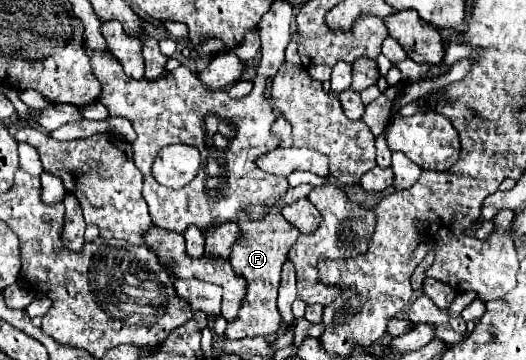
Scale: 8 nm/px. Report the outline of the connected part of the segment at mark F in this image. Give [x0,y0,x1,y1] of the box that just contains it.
[225,184,313,339]

